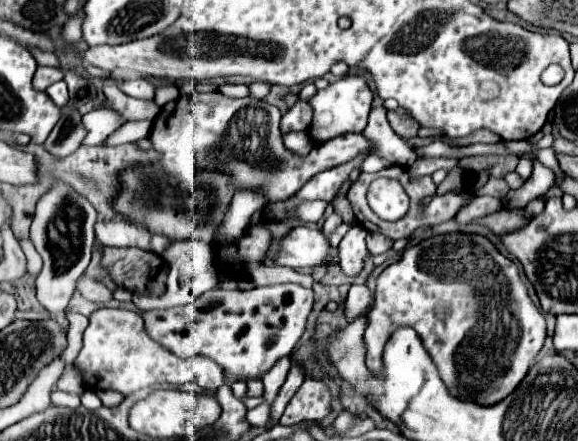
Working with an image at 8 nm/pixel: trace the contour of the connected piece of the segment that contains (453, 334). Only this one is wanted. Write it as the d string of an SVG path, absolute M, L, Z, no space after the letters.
M467 232L435 234L415 246L405 248L401 260L387 266L379 274L375 300L365 316L367 368L373 374L383 372L383 348L391 332L403 326L411 326L419 334L431 360L437 364L447 390L461 400L471 400L487 406L503 400L503 396L515 390L515 386L533 366L533 360L547 336L545 318L529 298L527 286L523 284L515 262L503 256L489 238Z

